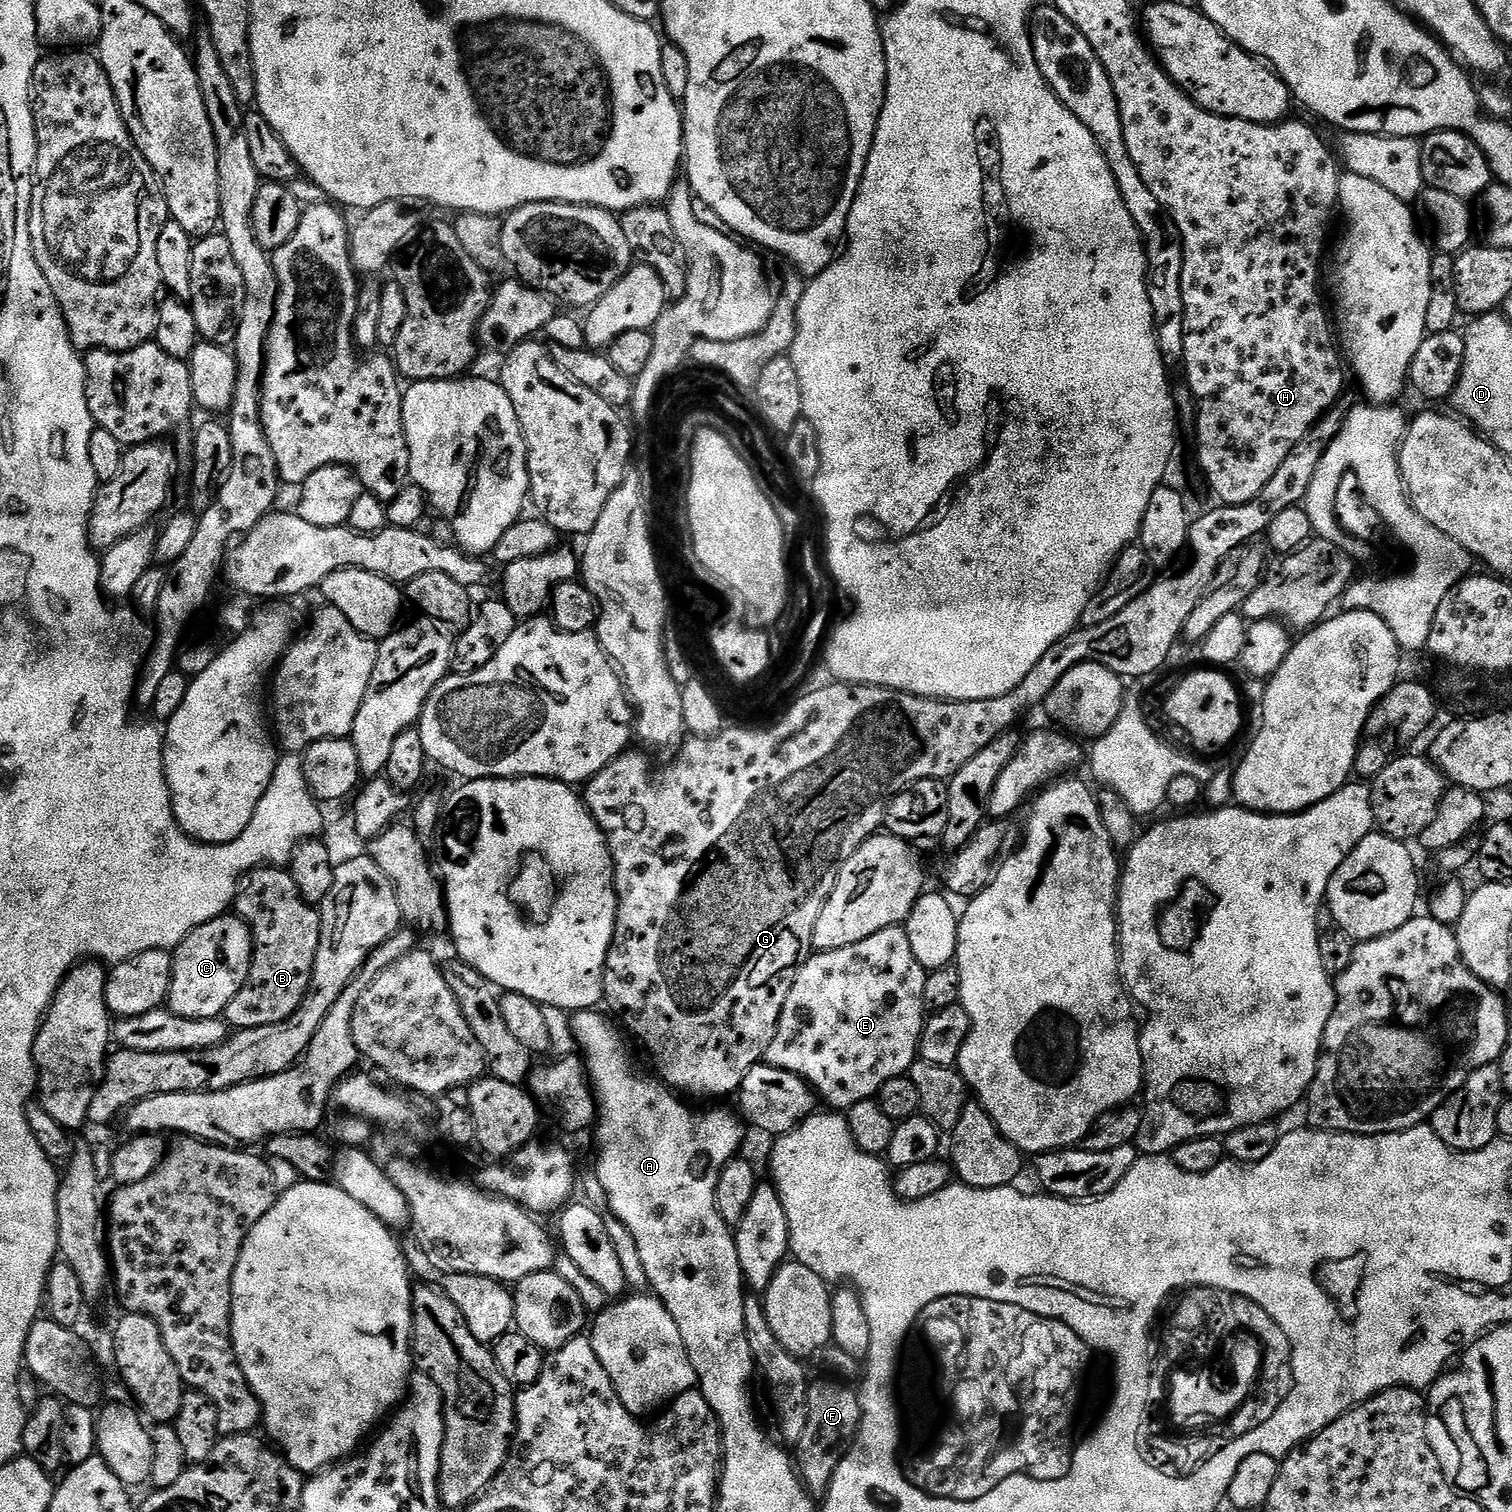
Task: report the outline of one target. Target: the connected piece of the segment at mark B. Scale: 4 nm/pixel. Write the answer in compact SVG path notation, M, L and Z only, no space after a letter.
M261 866L241 876L234 912L252 929L252 965L242 990L230 998L223 1019L232 1030L282 1022L298 1010L310 986L320 941L320 913L302 898L291 871L280 866Z

